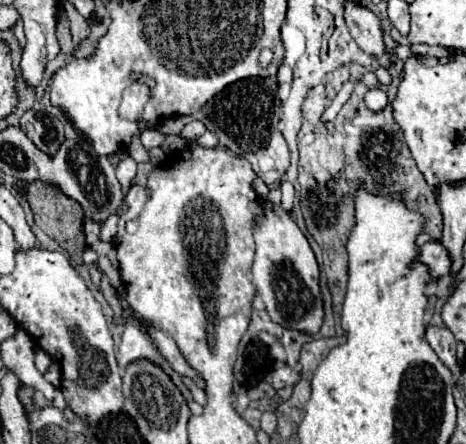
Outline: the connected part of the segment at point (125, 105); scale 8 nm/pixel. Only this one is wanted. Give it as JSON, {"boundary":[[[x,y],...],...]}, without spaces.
{"boundary":[[[132,83],[126,91],[124,91],[124,97],[122,97],[122,105],[120,105],[120,115],[124,119],[130,119],[130,121],[136,121],[142,113],[142,107],[144,107],[144,101],[146,101],[146,93],[148,93],[148,87],[144,83]]]}

